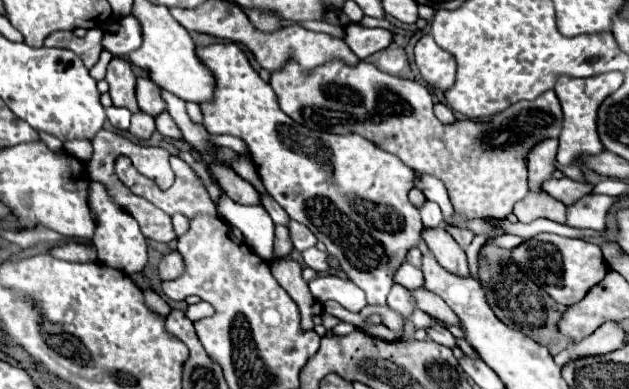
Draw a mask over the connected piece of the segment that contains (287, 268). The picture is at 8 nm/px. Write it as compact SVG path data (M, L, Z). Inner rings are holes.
M280 258L278 262L270 264L272 276L276 278L276 282L294 298L294 302L300 308L300 316L302 316L302 330L314 330L314 322L312 318L322 314L322 304L314 300L314 296L310 294L308 282L302 278L302 266L294 260L288 258Z

